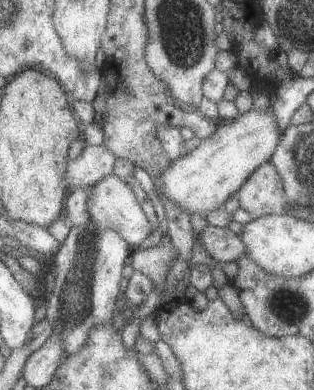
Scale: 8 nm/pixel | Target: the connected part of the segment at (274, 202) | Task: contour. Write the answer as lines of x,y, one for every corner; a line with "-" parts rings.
270,161
261,164
237,194
238,206
253,218
286,212
281,178

